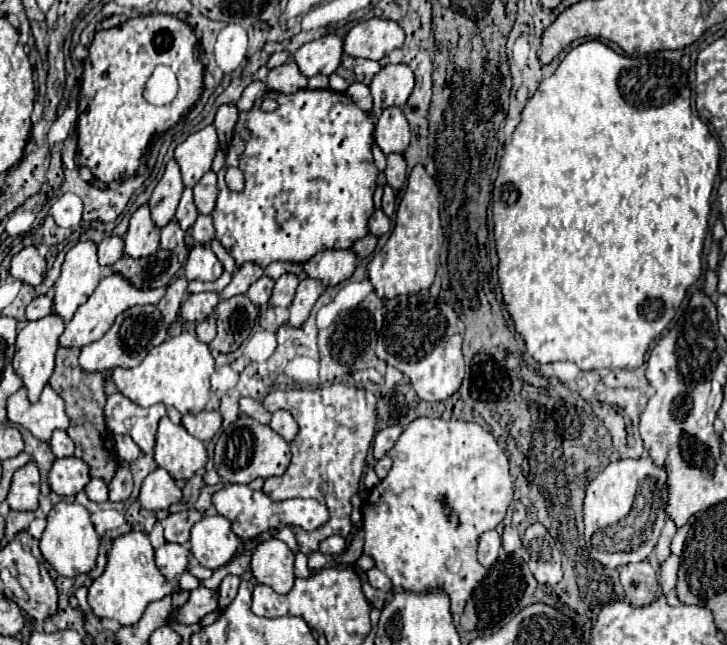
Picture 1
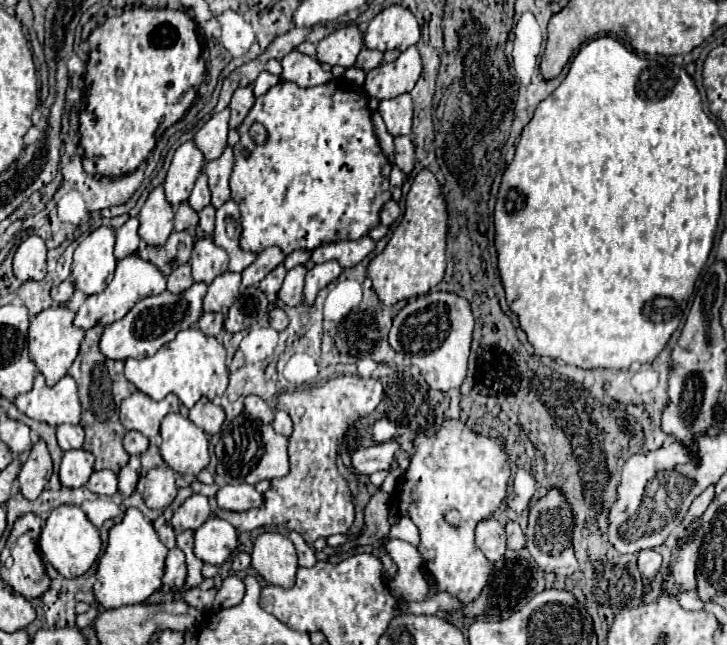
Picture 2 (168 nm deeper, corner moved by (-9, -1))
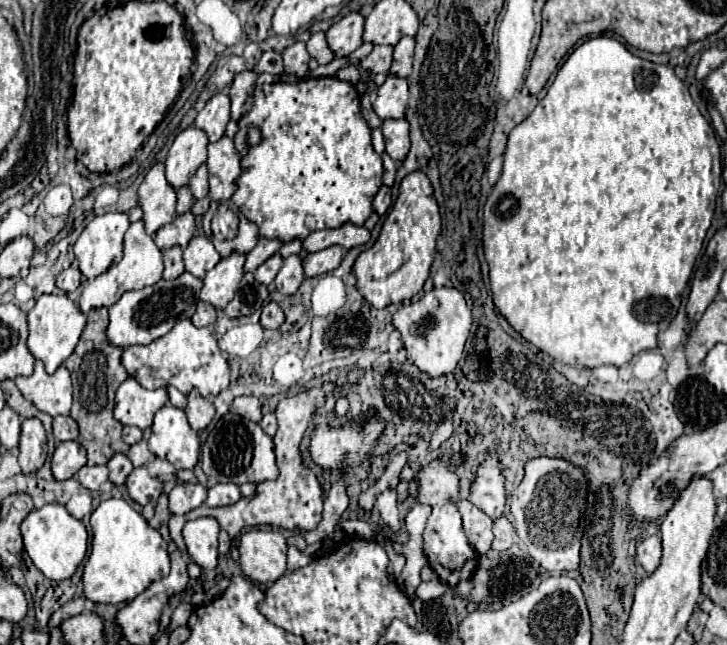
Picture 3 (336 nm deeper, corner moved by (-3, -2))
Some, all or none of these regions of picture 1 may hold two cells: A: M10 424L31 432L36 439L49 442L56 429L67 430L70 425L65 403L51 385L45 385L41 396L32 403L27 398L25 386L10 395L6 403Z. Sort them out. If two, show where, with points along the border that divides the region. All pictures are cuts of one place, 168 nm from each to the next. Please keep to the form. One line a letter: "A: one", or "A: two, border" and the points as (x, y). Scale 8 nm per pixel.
A: one

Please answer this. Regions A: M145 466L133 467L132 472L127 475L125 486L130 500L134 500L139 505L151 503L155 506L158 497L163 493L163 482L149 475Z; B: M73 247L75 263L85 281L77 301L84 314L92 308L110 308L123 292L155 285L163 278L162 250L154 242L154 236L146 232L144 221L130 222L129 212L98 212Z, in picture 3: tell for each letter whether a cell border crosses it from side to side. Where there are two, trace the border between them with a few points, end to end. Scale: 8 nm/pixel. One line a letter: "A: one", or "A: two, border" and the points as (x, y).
A: one
B: two, border (131, 223), (124, 234), (121, 258), (99, 274), (85, 281)

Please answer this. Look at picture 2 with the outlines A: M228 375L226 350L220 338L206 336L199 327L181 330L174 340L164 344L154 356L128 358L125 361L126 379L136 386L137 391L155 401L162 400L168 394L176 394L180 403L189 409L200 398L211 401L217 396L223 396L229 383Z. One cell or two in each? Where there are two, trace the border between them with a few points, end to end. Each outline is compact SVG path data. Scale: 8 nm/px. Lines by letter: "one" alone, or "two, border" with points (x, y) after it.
A: one

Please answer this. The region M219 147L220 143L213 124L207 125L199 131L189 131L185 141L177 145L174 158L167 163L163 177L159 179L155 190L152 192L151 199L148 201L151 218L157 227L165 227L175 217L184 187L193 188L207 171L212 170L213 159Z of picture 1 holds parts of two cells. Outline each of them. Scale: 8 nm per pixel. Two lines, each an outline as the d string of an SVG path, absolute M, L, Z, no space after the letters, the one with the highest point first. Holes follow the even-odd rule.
M213 124L199 131L189 131L188 137L174 151L174 159L179 164L184 187L193 188L207 171L212 170L213 159L219 147Z
M174 158L167 163L162 176L148 201L151 218L159 228L175 217L184 190L179 164Z

